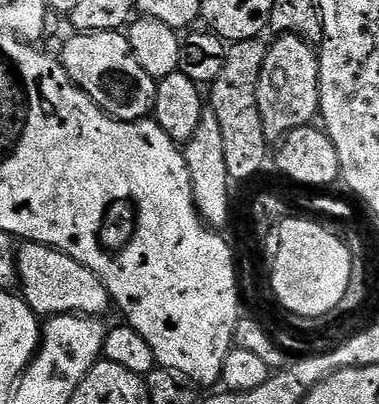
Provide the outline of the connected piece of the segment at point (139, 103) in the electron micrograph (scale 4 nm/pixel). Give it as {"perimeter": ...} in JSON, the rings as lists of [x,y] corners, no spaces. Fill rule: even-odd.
{"perimeter":[[[81,31],[73,34],[64,42],[64,47],[58,52],[58,58],[60,64],[66,69],[66,73],[74,81],[74,85],[81,87],[81,89],[85,91],[106,114],[112,116],[113,119],[120,119],[123,123],[133,123],[139,119],[147,119],[153,114],[156,105],[157,80],[152,79],[150,73],[146,73],[146,69],[142,69],[142,65],[138,65],[138,57],[134,57],[134,53],[130,49],[130,41],[128,40],[127,34],[121,33],[120,31]]]}

